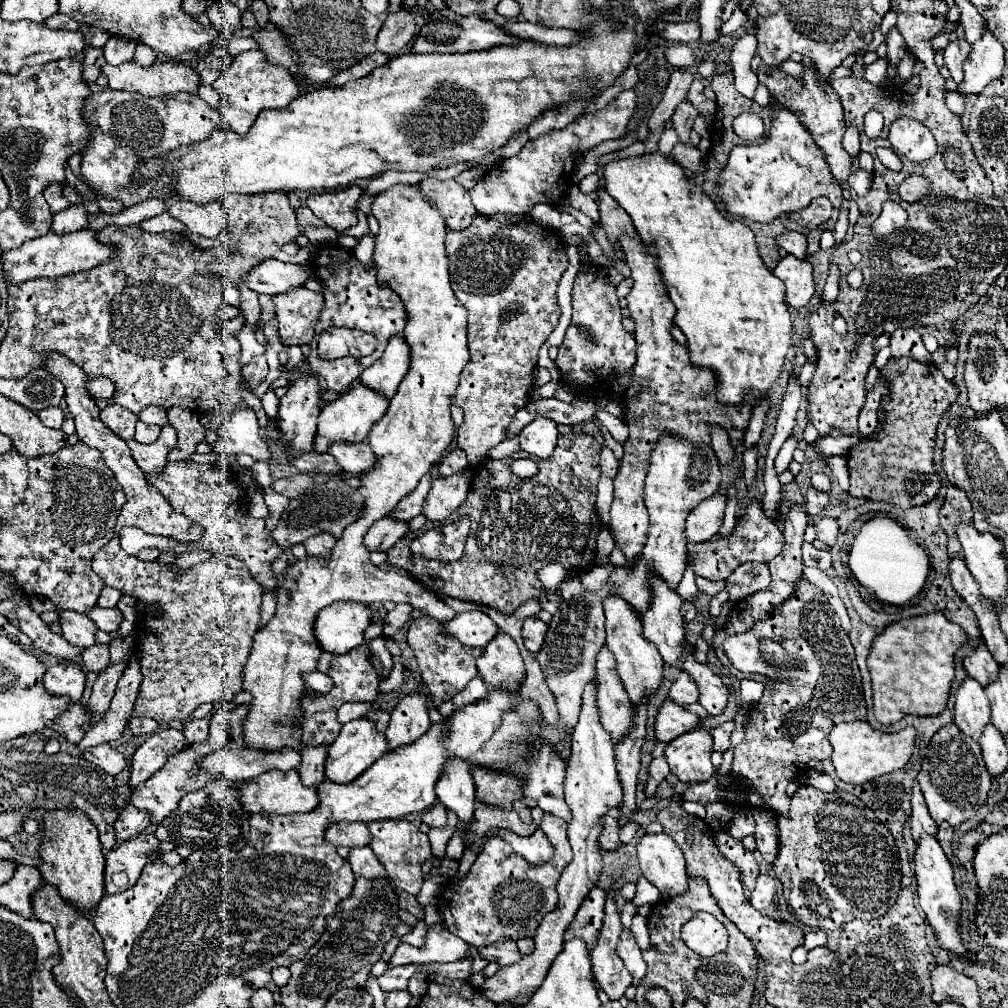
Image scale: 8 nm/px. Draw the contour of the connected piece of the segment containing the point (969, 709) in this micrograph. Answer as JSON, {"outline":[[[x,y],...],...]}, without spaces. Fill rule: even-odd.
{"outline":[[[966,678],[958,688],[954,718],[956,726],[976,742],[980,740],[984,726],[990,724],[990,704],[984,688],[980,688],[976,680]]]}

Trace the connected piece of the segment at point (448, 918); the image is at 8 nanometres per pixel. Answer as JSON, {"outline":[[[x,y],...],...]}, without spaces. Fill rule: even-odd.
{"outline":[[[544,814],[542,830],[554,846],[554,856],[542,866],[528,864],[520,854],[512,856],[514,850],[502,838],[488,838],[470,872],[462,880],[450,882],[442,890],[440,914],[446,928],[454,936],[462,938],[474,948],[484,948],[504,940],[534,938],[542,918],[556,908],[556,880],[572,862],[572,848],[568,846],[566,838],[566,822],[558,816]],[[496,860],[504,860],[504,864],[496,864]]]}

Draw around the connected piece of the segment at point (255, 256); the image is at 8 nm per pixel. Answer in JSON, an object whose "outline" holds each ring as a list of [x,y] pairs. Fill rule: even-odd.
{"outline":[[[264,192],[264,194],[230,194],[222,200],[222,206],[228,214],[230,242],[240,242],[242,252],[228,258],[226,278],[232,282],[244,282],[246,274],[258,266],[262,260],[274,258],[274,254],[288,242],[294,242],[302,228],[296,220],[296,214],[288,202],[286,192]]]}

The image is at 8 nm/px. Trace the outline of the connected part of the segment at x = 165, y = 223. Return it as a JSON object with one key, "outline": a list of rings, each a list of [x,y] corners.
{"outline":[[[162,212],[160,216],[154,216],[154,218],[148,218],[140,224],[140,228],[148,230],[148,232],[184,232],[184,224],[176,224],[176,220],[168,218],[168,212]]]}

